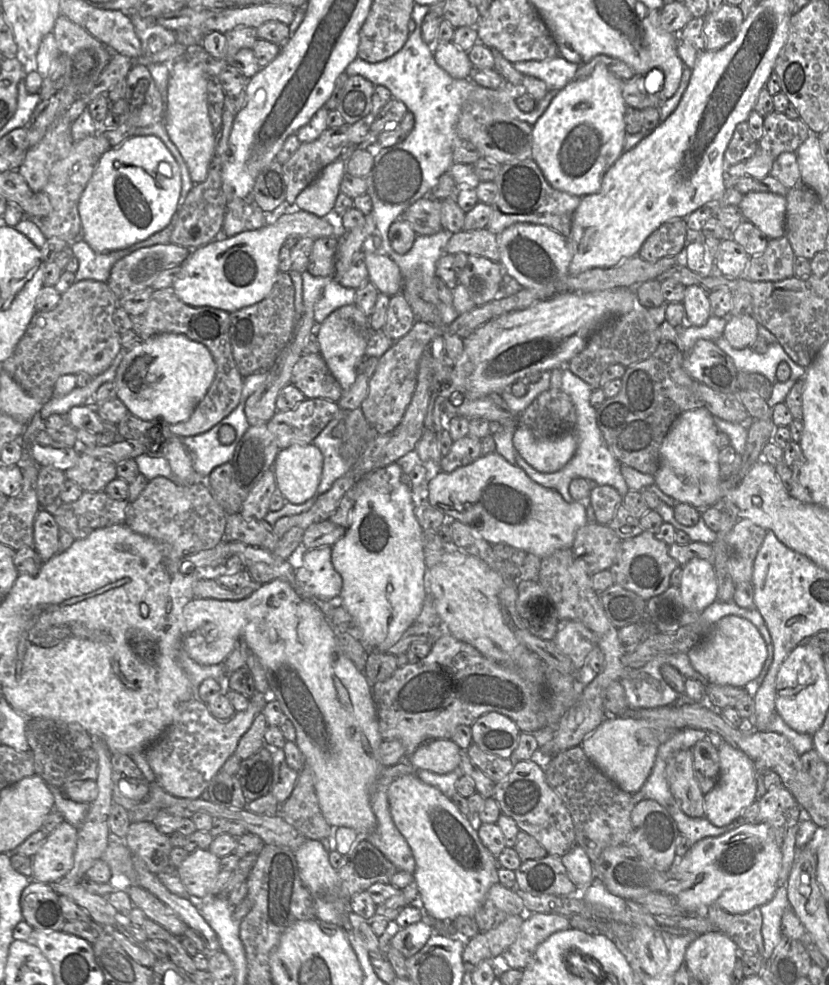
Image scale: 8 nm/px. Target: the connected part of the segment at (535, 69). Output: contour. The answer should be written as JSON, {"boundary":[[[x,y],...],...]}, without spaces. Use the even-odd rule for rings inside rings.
{"boundary":[[[560,55],[545,60],[529,60],[513,63],[523,75],[534,76],[545,82],[548,91],[559,91],[575,79],[578,64]]]}

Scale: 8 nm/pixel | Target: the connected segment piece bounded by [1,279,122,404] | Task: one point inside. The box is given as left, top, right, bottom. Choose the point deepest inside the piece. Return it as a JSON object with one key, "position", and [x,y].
{"position":[79,335]}

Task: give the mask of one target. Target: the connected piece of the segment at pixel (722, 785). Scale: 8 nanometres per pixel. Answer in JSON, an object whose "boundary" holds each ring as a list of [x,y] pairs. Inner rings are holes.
{"boundary":[[[722,742],[719,750],[720,773],[715,787],[704,796],[705,817],[716,827],[723,827],[737,819],[742,811],[756,801],[757,772],[753,761],[741,750]]]}

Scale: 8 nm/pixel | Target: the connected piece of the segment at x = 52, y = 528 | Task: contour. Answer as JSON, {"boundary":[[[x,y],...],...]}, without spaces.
{"boundary":[[[41,508],[35,517],[33,548],[42,562],[60,552],[59,526],[54,515],[45,508]]]}

